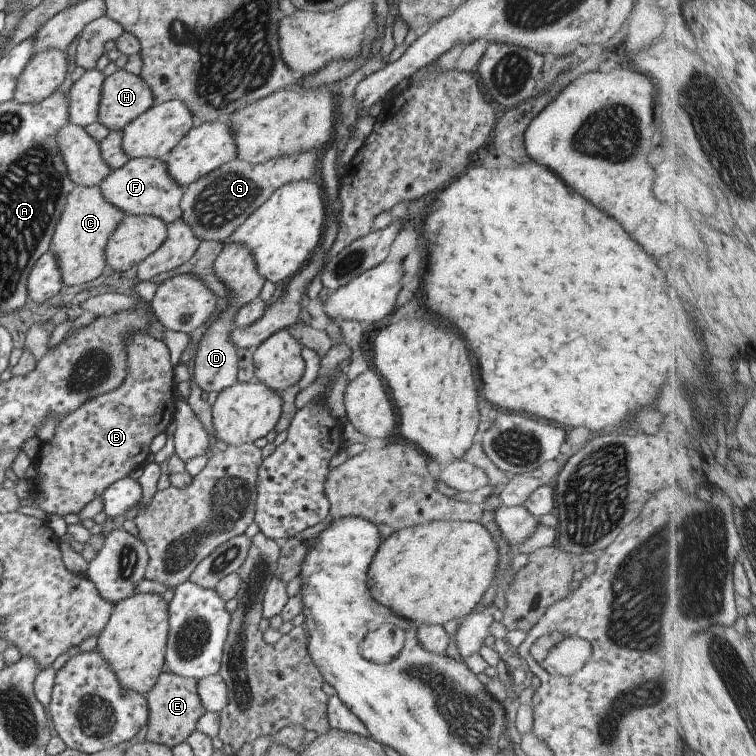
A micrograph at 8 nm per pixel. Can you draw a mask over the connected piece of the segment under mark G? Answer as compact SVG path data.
M315 151L290 154L263 163L234 159L185 188L180 200L181 218L194 230L194 236L198 240L222 243L228 240L238 226L242 226L249 216L274 194L275 190L288 183L309 181L314 176L316 164Z

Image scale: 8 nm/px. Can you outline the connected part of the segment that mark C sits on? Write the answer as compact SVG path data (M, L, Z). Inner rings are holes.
M78 186L66 198L66 204L58 224L49 251L58 258L58 268L62 274L62 284L80 286L98 278L106 268L106 242L118 228L125 214L116 207L104 202L100 187Z

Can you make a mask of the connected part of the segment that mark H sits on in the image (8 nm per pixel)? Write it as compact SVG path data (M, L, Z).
M118 69L102 84L97 121L112 132L121 131L153 105L152 90L140 75Z

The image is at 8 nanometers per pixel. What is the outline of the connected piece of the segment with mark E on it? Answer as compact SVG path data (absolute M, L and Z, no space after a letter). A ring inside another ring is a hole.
M164 670L154 683L154 688L145 696L148 703L148 731L145 740L158 743L166 748L176 748L178 744L187 742L188 737L195 731L196 722L207 711L198 696L198 681L194 678L184 678Z

